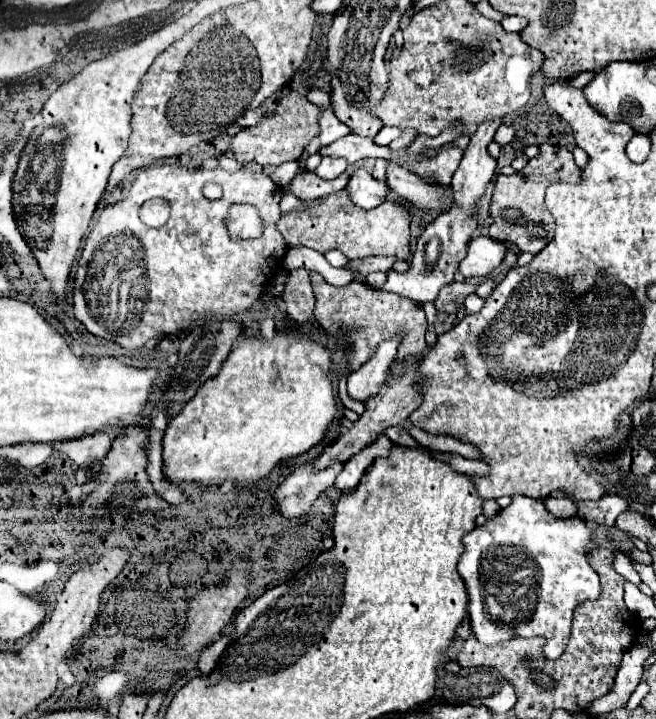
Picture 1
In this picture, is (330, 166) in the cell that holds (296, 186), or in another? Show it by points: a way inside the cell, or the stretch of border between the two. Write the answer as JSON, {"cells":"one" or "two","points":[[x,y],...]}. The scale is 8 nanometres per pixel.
{"cells":"two","points":[[314,172],[315,175],[324,180],[336,179],[345,172]]}

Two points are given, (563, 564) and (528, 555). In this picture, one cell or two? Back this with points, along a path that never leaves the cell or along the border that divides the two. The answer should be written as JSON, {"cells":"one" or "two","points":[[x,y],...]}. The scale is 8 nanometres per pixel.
{"cells":"one","points":[[549,545]]}

